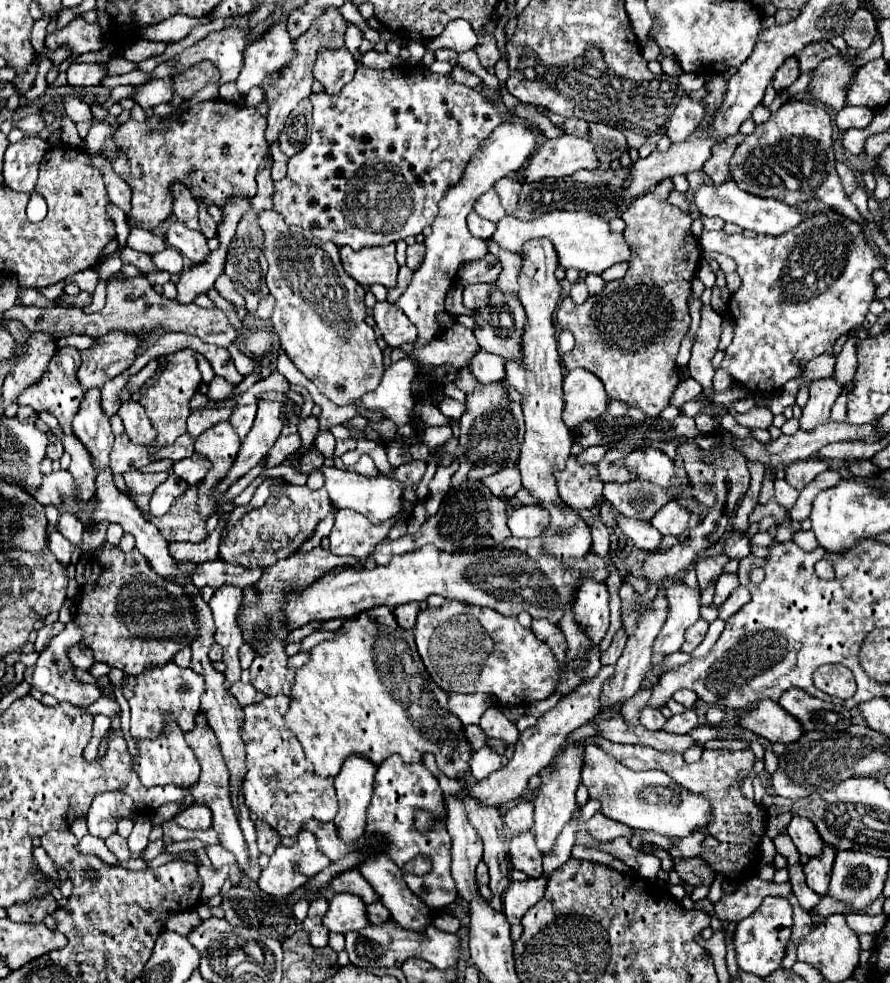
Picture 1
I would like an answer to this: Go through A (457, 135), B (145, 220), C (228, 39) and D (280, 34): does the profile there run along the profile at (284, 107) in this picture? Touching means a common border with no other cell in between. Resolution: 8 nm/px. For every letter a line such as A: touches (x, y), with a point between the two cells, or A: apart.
A: touches (344, 34)
B: touches (265, 132)
C: apart
D: touches (285, 63)

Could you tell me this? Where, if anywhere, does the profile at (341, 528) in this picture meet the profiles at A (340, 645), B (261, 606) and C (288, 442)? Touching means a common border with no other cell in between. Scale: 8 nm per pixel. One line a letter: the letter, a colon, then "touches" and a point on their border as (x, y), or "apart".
A: apart
B: touches (346, 555)
C: apart

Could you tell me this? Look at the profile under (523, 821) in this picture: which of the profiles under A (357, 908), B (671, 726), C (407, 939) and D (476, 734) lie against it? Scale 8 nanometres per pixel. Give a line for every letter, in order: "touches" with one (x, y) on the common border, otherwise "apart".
A: apart
B: apart
C: apart
D: apart

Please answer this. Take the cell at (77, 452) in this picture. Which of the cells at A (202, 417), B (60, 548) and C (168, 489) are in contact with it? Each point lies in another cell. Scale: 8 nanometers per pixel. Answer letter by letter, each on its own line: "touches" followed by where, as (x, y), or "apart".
A: apart
B: apart
C: apart

